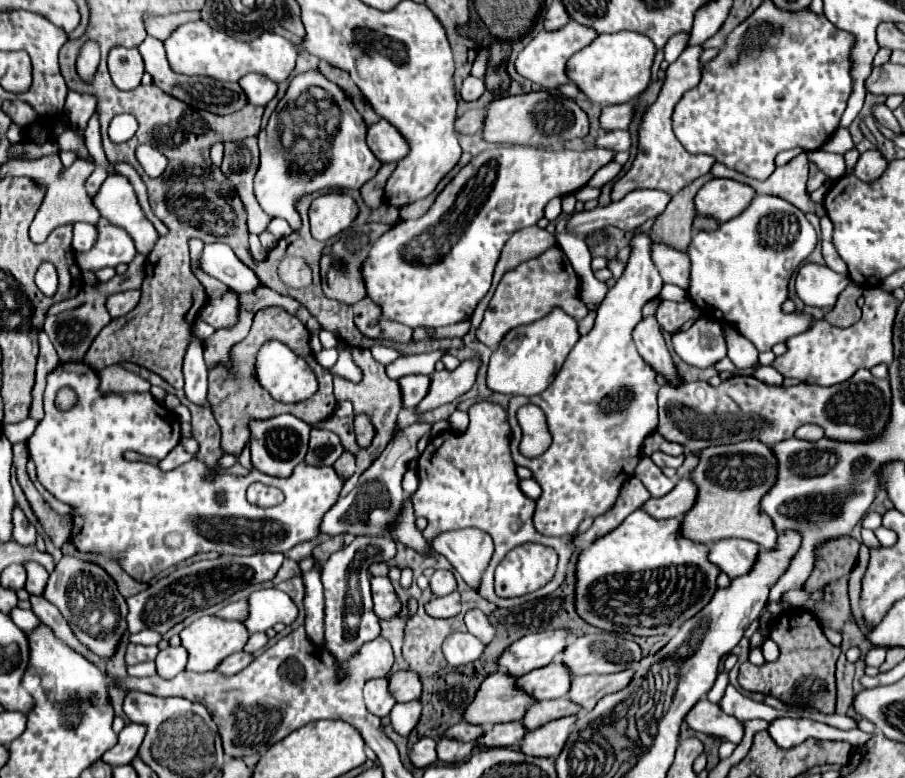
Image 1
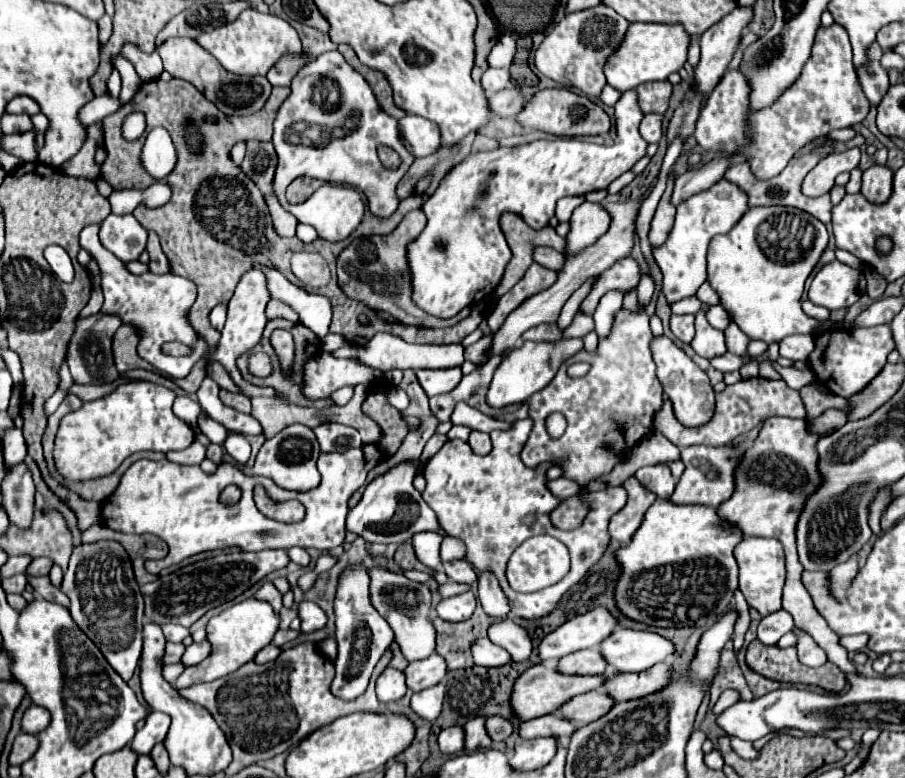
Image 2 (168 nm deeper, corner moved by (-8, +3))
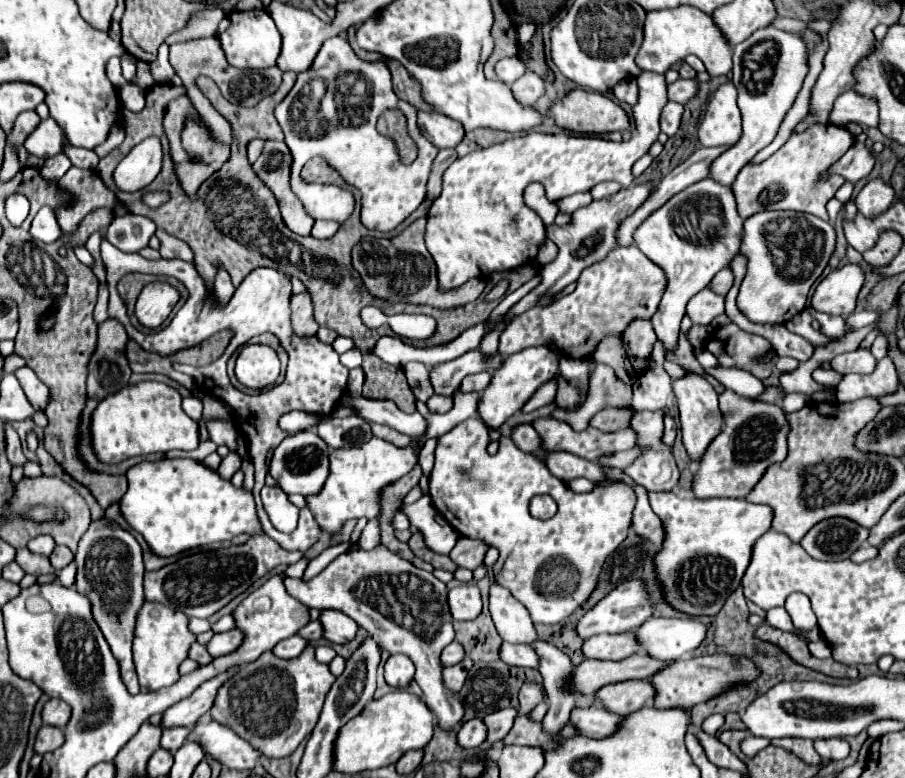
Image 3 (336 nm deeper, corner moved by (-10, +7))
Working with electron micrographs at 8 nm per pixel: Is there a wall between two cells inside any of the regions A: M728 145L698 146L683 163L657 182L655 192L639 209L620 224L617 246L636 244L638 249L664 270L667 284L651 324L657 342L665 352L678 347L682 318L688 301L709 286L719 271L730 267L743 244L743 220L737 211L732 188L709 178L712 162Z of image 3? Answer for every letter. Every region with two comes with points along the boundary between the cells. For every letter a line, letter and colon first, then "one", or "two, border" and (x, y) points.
A: two, border (708, 178), (703, 178), (683, 188), (653, 211), (633, 231), (632, 237), (635, 243)

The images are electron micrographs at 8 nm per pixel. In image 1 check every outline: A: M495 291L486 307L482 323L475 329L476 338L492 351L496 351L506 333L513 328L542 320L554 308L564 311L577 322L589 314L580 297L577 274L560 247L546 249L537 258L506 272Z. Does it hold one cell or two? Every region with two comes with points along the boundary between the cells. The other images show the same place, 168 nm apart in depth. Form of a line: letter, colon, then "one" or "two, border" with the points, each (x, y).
A: one

